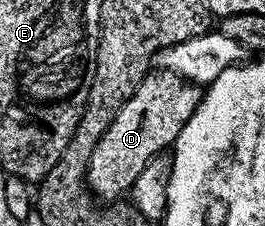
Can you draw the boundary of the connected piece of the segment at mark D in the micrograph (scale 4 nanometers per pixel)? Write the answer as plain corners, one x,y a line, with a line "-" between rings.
158,69
155,72
155,75
154,72
147,74
127,94
131,95
127,97
126,104
115,110
112,125
108,125
108,129
98,138
86,170
86,186
95,200
121,200
140,177
145,163
173,144
180,129
202,103
204,91
199,84
173,71

